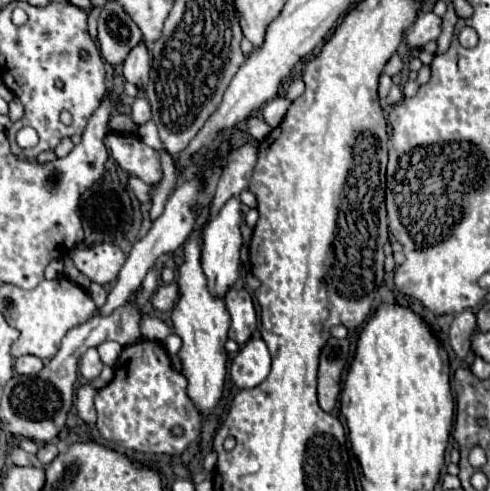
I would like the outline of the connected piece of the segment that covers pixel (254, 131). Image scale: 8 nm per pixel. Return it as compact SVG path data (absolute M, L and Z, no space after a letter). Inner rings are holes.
M251 116L249 120L247 120L247 124L245 124L245 130L253 136L253 138L257 138L257 140L263 140L273 128L265 122L265 120L261 120L261 118L255 118L255 116Z

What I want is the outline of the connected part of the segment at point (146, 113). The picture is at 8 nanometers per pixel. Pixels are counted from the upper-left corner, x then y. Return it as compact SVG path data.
M145 96L135 98L133 110L131 110L131 118L137 124L145 124L147 120L151 120L151 106L149 106L149 100Z

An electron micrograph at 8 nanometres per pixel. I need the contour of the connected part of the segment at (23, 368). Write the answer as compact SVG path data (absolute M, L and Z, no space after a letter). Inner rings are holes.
M21 356L15 360L15 370L19 374L37 374L43 368L43 360L37 356Z

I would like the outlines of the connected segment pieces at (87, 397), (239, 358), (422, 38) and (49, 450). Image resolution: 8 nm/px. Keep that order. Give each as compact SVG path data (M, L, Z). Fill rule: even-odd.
M83 384L79 390L77 390L77 398L75 398L75 408L77 408L77 414L79 418L85 422L85 424L95 424L95 406L93 406L93 396L95 396L95 388L91 388L89 384Z
M251 338L231 362L231 380L237 388L255 388L271 370L271 356L261 338Z
M421 12L407 30L407 44L411 48L423 48L427 42L437 40L441 34L441 18L433 12Z
M49 442L49 444L45 444L45 446L41 446L41 448L39 448L39 452L37 452L39 462L41 462L41 464L45 464L45 466L47 466L47 464L51 464L55 456L57 456L57 446L55 446L55 444L51 444L51 442Z

